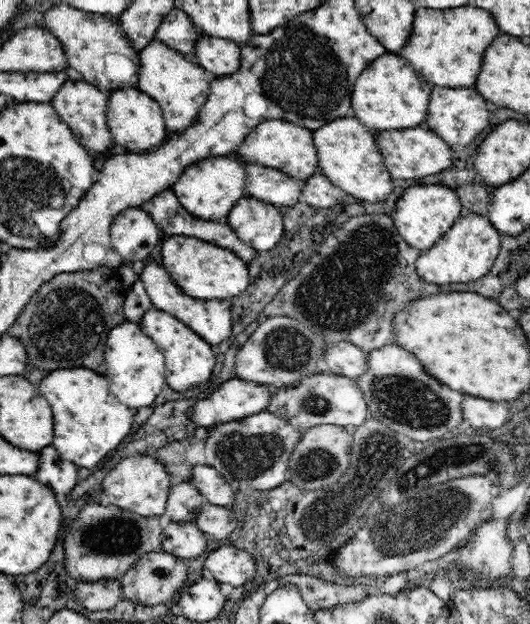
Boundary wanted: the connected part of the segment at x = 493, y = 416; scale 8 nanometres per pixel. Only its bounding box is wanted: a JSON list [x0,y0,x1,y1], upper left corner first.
[462,395,510,428]

